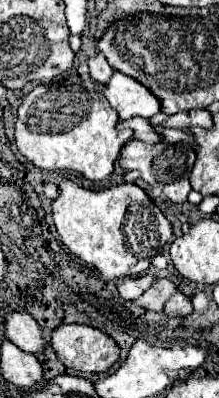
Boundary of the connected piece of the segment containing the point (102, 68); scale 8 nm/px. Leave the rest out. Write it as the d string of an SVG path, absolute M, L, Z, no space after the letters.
M98 54L98 56L90 58L90 60L88 60L88 66L90 66L90 76L92 76L94 80L98 80L98 82L110 80L112 74L116 72L116 70L108 64L108 60L104 58L104 54Z

